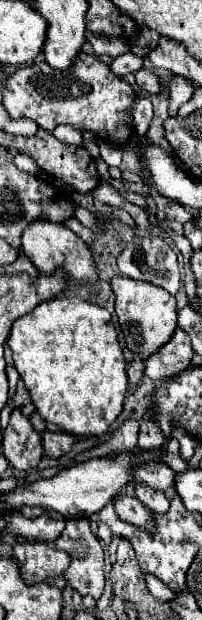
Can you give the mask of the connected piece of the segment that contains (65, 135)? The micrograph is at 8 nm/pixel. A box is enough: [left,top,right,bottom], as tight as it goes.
[54,126,82,144]

